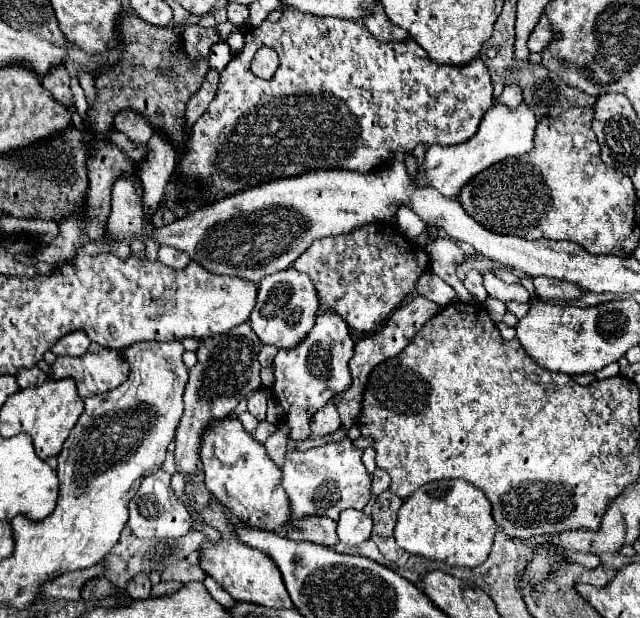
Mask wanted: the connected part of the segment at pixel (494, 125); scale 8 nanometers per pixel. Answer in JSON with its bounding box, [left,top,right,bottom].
[413,102,537,200]

